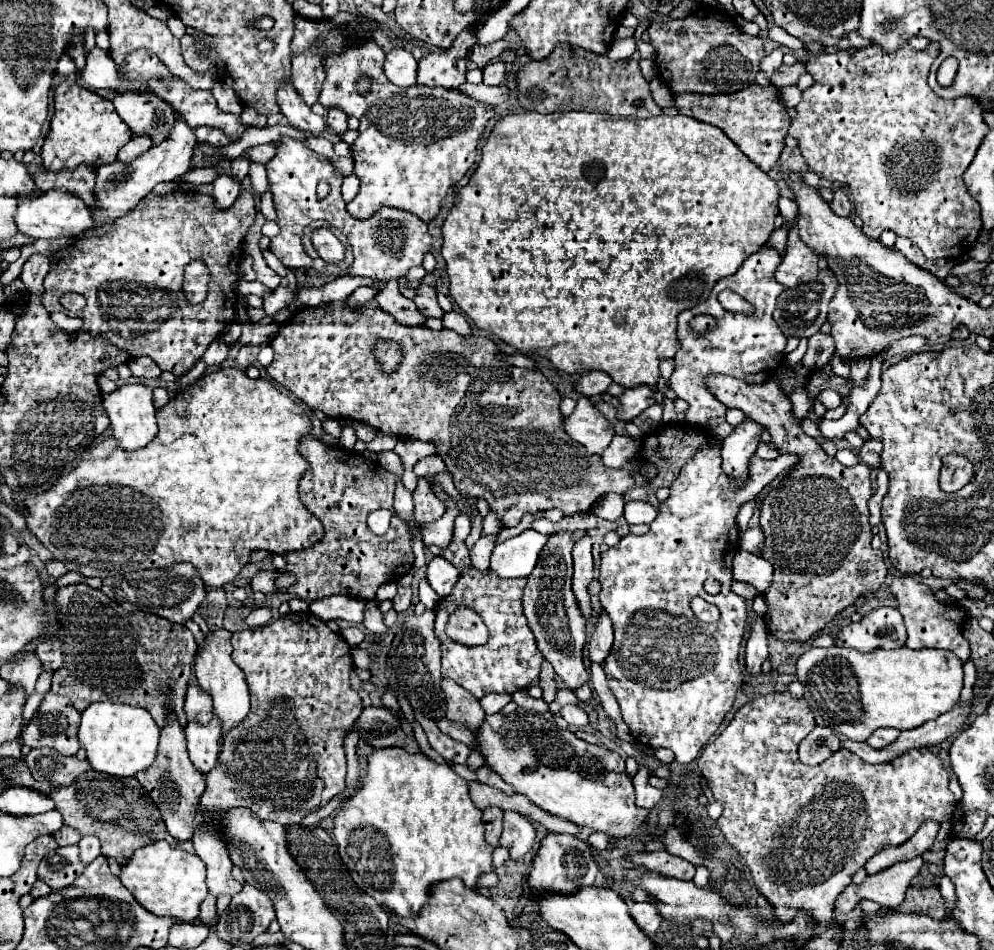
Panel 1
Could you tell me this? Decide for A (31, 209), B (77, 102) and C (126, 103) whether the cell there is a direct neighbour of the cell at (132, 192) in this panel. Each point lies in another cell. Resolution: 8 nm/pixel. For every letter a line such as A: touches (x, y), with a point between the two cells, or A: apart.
A: touches (92, 217)
B: touches (106, 163)
C: touches (169, 131)

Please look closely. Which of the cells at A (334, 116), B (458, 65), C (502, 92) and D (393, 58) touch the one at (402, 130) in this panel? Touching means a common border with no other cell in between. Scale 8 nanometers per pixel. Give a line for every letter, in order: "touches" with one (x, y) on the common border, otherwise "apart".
A: touches (340, 109)
B: touches (437, 86)
C: touches (476, 98)
D: touches (384, 72)

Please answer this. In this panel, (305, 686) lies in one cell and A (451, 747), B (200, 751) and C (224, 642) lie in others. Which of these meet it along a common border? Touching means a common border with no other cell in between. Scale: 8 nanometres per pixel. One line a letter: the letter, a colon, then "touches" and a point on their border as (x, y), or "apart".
A: apart
B: touches (217, 757)
C: touches (246, 685)

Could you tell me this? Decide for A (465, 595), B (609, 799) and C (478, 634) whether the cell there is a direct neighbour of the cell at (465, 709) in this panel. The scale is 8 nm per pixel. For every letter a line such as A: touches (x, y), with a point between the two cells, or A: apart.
A: touches (462, 687)
B: touches (480, 723)
C: apart

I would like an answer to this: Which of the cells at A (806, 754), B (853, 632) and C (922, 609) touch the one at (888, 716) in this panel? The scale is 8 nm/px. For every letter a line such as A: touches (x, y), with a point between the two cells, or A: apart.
A: touches (831, 729)
B: touches (867, 652)
C: touches (936, 648)

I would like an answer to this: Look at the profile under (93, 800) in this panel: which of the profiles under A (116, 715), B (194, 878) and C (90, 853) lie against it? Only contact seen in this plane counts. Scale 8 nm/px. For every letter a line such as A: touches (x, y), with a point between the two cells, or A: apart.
A: touches (109, 774)
B: touches (149, 844)
C: touches (98, 840)

